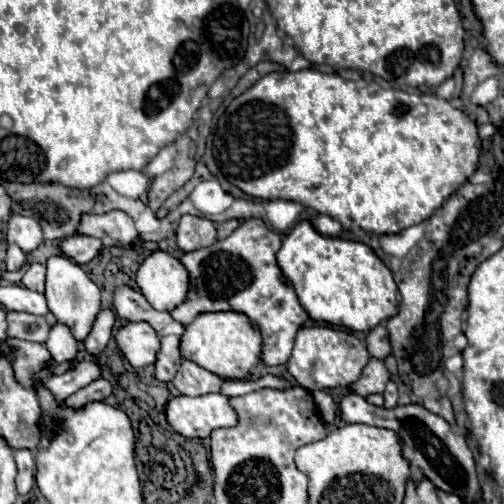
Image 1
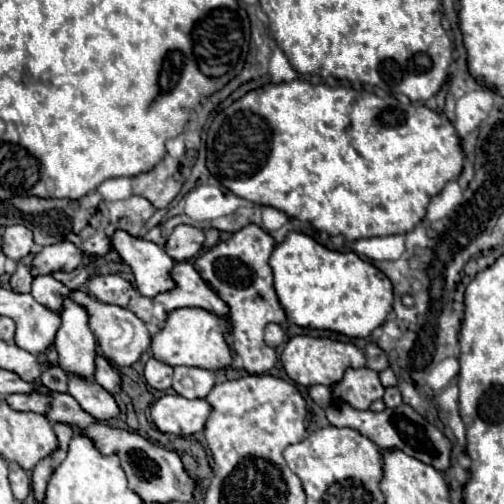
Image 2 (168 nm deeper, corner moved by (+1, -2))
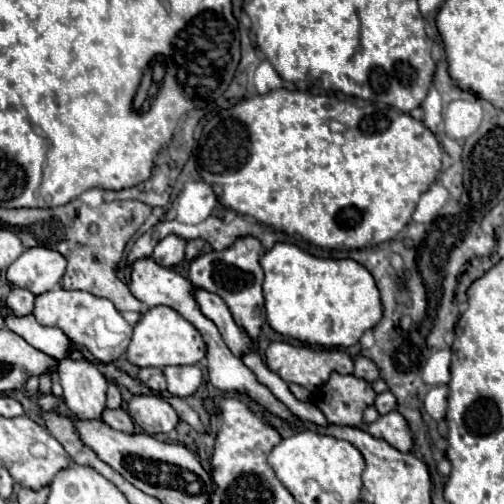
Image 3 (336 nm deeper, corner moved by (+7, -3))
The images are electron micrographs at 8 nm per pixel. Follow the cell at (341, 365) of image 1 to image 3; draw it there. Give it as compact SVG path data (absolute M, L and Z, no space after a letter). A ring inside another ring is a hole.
M277 341L277 343L271 343L269 349L267 349L267 367L277 373L283 381L287 383L297 383L309 391L315 391L317 387L321 387L321 383L327 383L329 375L333 371L341 373L341 375L347 375L347 373L353 373L353 361L351 357L341 351L341 349L323 349L323 347L309 347L309 345L291 345L291 343L285 343L285 341Z

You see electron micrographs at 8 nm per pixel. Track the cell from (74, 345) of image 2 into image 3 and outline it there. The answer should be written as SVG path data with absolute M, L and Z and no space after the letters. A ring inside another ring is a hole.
M73 357L59 359L57 375L67 407L83 419L99 419L105 409L105 375L91 361Z

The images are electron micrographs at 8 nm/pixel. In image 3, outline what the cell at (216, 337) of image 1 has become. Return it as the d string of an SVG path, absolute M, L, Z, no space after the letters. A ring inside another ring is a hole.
M159 305L145 311L133 327L133 337L127 347L127 359L137 367L167 367L167 365L197 365L207 355L207 345L201 333L175 309Z

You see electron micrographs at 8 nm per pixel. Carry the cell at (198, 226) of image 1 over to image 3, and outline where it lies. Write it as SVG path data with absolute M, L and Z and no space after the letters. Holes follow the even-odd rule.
M167 235L161 239L153 251L153 259L163 267L173 267L185 259L185 245L187 241L179 235Z

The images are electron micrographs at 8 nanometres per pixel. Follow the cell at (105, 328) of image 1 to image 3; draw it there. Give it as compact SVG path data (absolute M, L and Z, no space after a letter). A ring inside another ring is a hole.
M109 381L107 385L107 407L119 407L121 405L121 393L119 393L119 387L115 381Z

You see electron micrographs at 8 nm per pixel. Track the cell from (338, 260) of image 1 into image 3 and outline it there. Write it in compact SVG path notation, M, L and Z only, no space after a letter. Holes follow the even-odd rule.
M275 243L275 247L261 257L261 267L265 271L263 295L267 321L277 333L285 337L323 347L351 347L361 339L367 329L375 327L383 317L381 295L373 275L353 259L321 259L309 255L293 243Z

